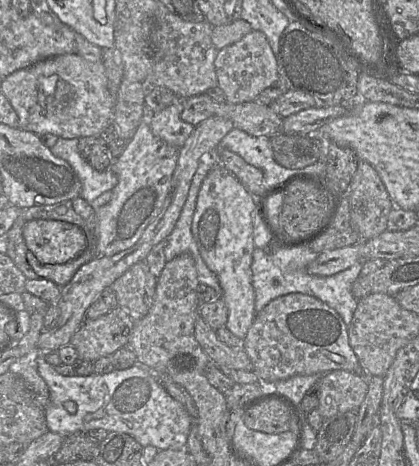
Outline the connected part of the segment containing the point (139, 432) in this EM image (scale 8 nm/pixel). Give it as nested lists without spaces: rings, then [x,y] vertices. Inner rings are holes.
[[[39,349],[39,356],[37,358],[38,372],[45,380],[50,393],[50,402],[45,408],[46,424],[50,431],[66,437],[76,432],[105,429],[108,432],[116,431],[129,434],[143,447],[152,445],[158,450],[186,449],[193,419],[183,404],[169,395],[152,371],[136,363],[130,368],[124,370],[114,369],[107,374],[64,376],[59,374],[55,368],[45,360],[45,355],[51,352],[53,351],[43,351]],[[66,401],[76,403],[77,410],[75,413],[71,414],[64,408],[64,402]]]

